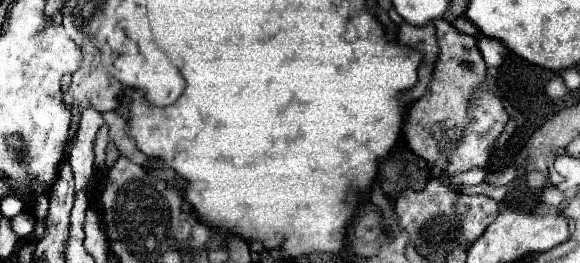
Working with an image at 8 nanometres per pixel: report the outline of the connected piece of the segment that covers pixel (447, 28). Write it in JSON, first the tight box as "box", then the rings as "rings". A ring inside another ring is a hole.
{"box":[403,20,487,164],"rings":[[[435,20],[433,24],[437,28],[439,58],[435,62],[433,78],[427,92],[405,110],[405,124],[403,124],[403,134],[411,150],[417,156],[423,156],[431,164],[439,158],[441,152],[445,152],[457,142],[459,134],[463,134],[469,120],[467,116],[469,100],[475,88],[479,88],[479,84],[485,80],[485,72],[487,72],[487,64],[473,36],[459,32],[447,20]],[[437,122],[443,122],[443,124],[437,124]]]}

